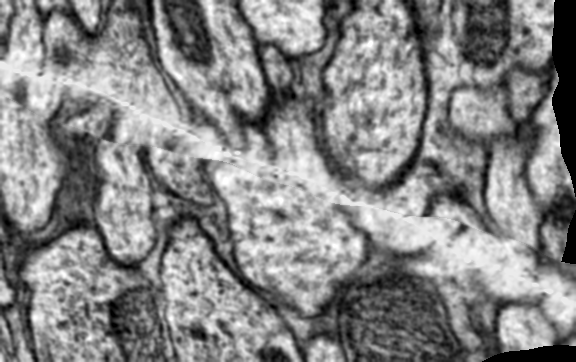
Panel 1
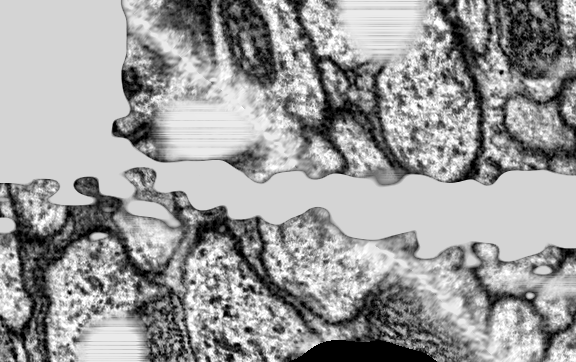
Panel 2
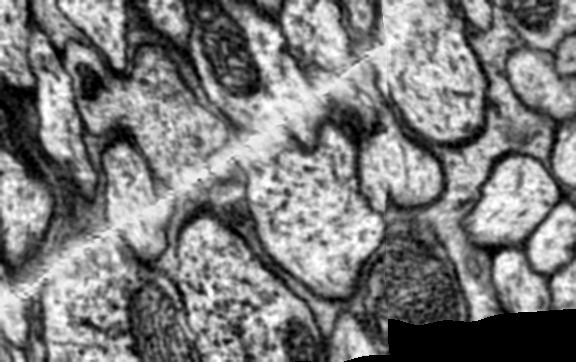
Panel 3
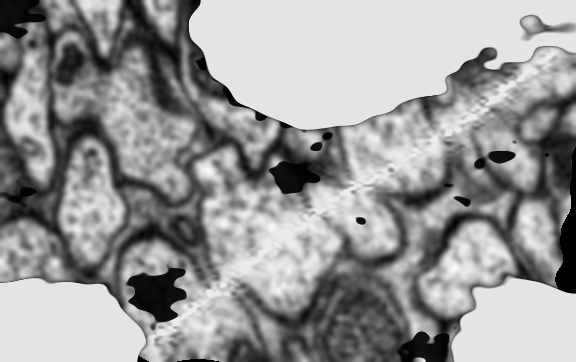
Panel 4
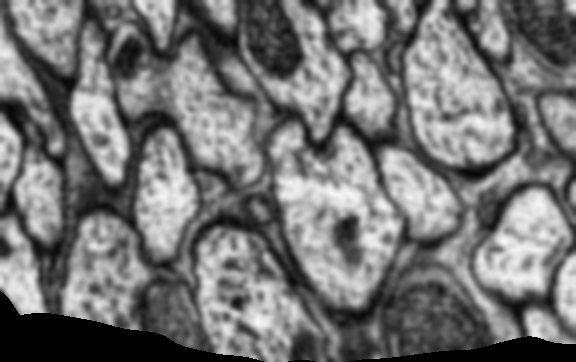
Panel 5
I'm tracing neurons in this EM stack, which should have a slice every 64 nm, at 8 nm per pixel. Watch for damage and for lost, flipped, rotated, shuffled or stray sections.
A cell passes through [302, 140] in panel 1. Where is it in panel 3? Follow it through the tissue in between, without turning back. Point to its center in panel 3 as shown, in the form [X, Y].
[416, 178]

